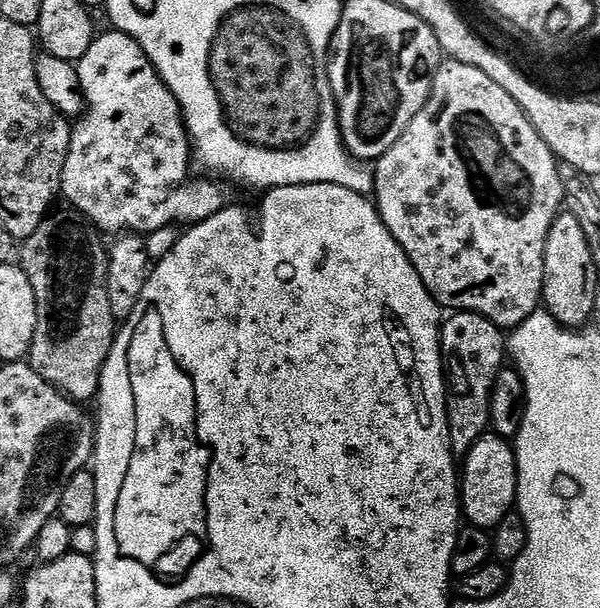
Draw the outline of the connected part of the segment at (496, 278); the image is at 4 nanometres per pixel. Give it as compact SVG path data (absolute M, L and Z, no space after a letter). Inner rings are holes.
M457 61L445 64L436 72L432 84L432 94L428 101L418 111L418 115L406 127L402 139L386 151L374 165L374 204L376 212L380 214L382 223L394 235L394 239L406 251L414 271L422 279L424 286L430 291L437 303L445 310L459 311L461 313L481 313L489 317L494 324L505 331L511 331L521 325L530 315L534 315L541 308L544 295L544 256L546 255L546 241L550 235L550 227L556 222L565 204L564 181L560 178L560 165L558 158L546 147L546 143L538 135L538 131L530 123L528 116L478 67L463 65Z

